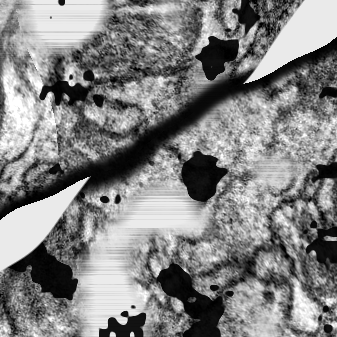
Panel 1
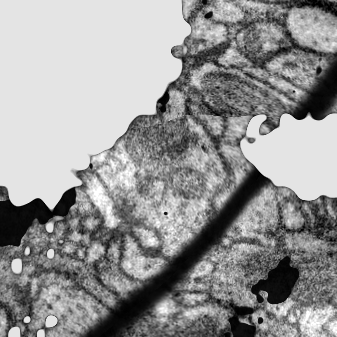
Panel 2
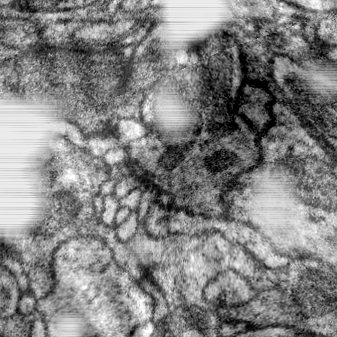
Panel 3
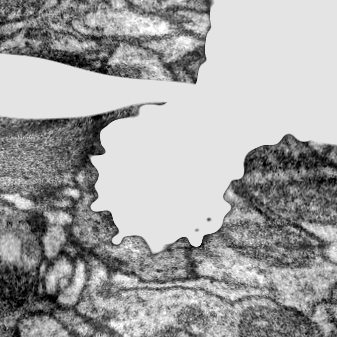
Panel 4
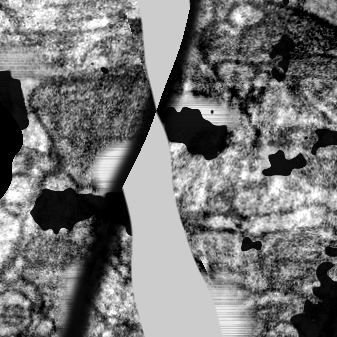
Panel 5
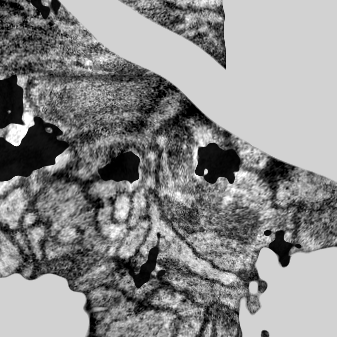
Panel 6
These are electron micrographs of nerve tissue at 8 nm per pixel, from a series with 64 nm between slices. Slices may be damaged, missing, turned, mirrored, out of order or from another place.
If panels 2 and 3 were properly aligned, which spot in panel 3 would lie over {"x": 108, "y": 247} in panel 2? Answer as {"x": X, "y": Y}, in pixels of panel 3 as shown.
{"x": 131, "y": 213}

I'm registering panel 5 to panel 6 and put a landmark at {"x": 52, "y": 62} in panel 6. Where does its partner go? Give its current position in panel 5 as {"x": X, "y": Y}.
{"x": 61, "y": 63}

